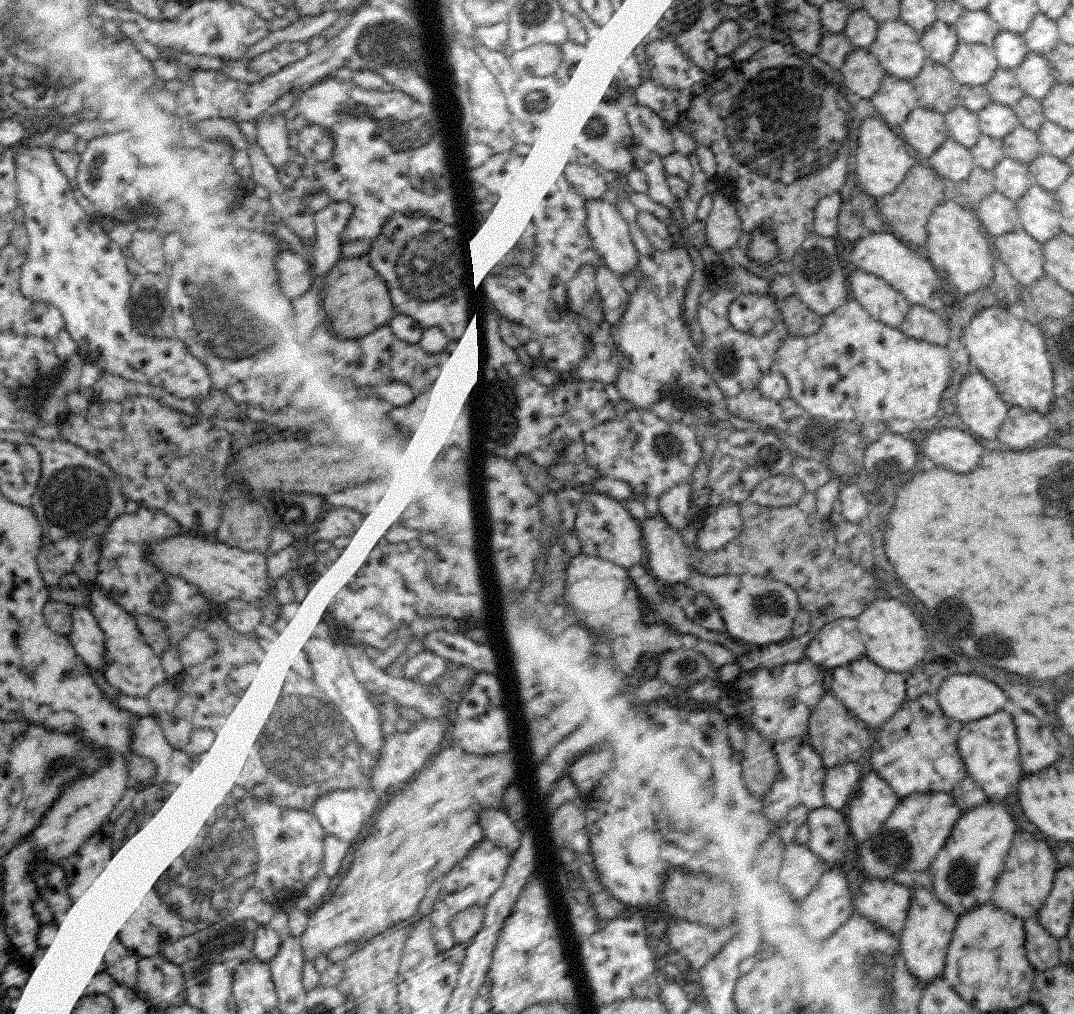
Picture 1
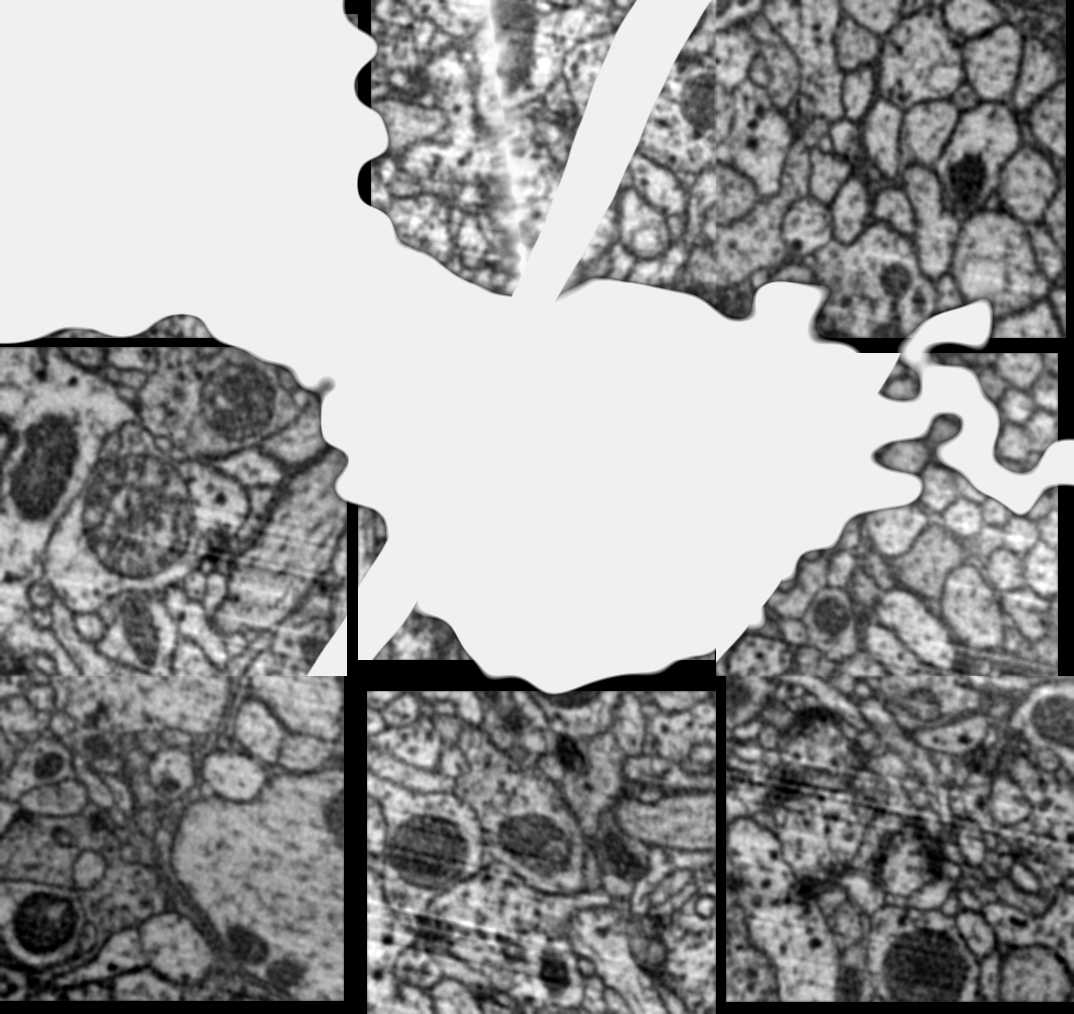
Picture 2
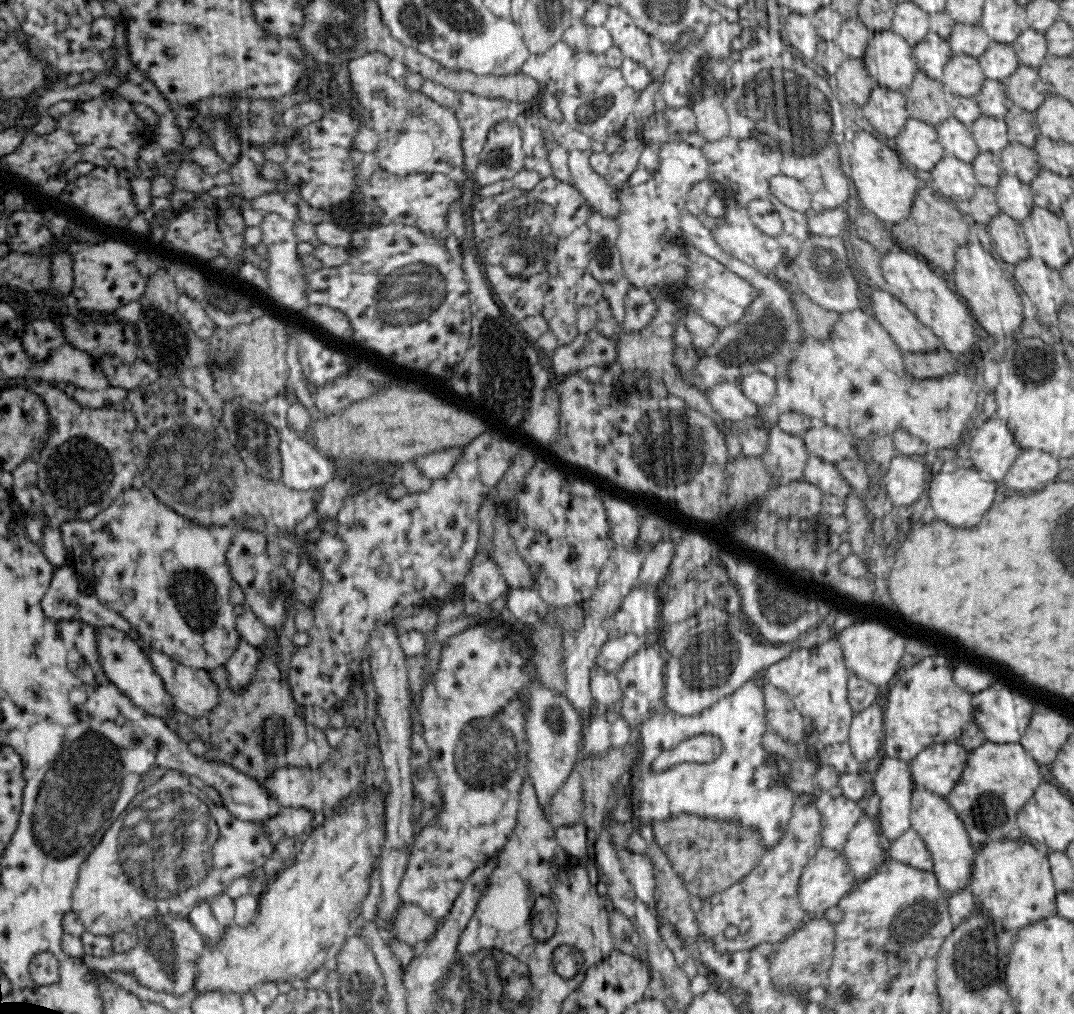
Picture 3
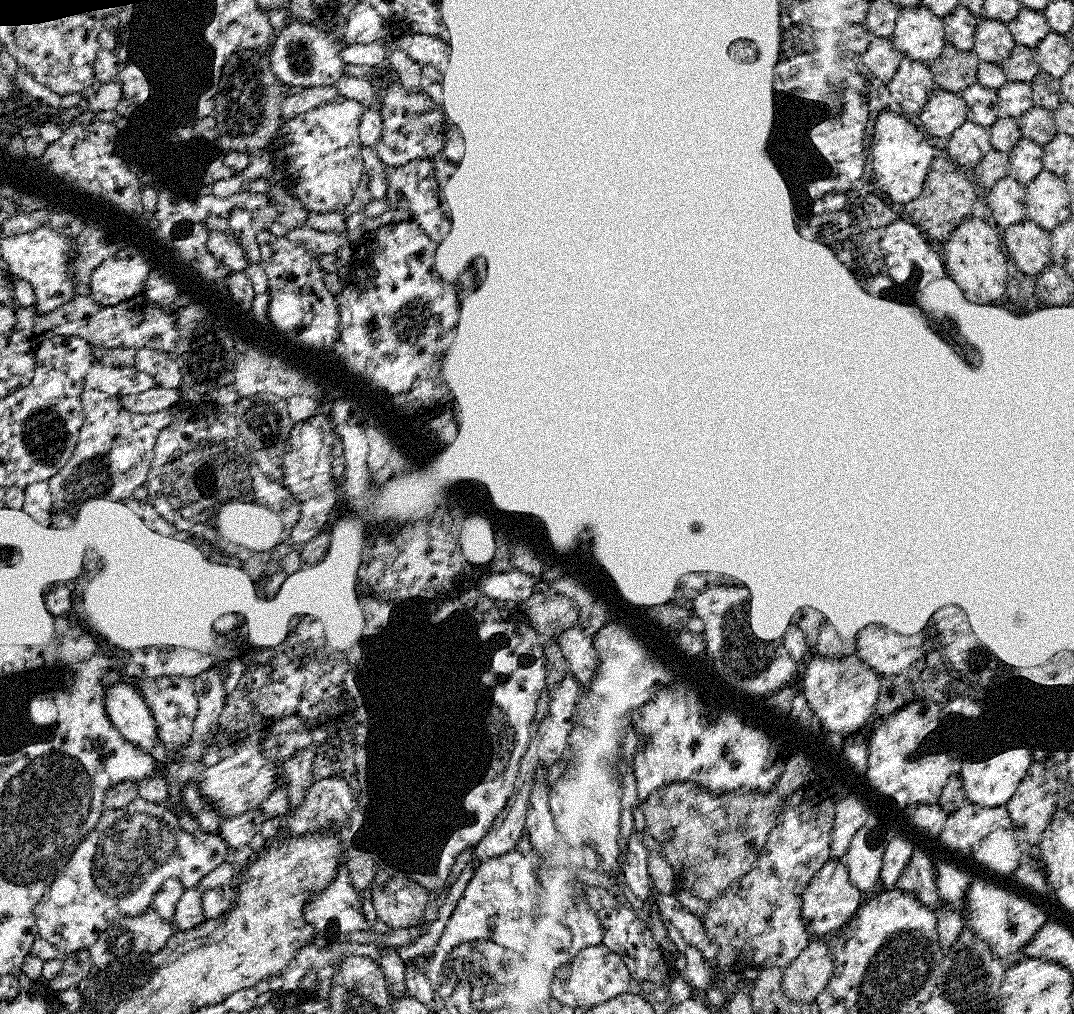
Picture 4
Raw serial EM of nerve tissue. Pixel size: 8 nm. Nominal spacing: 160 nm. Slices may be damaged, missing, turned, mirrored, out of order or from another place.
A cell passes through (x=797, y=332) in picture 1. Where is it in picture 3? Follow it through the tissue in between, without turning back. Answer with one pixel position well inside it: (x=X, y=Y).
(x=816, y=322)

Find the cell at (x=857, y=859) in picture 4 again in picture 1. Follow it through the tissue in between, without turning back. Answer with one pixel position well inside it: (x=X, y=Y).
(x=829, y=904)

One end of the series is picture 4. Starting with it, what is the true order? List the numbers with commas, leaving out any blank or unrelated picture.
4, 3, 2, 1

